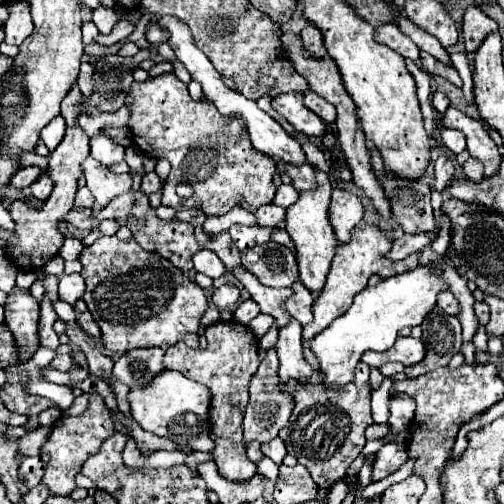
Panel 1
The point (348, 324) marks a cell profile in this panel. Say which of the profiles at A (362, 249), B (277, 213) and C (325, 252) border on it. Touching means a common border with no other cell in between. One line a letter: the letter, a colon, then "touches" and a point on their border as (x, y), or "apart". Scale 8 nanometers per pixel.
A: touches (329, 325)
B: apart
C: apart

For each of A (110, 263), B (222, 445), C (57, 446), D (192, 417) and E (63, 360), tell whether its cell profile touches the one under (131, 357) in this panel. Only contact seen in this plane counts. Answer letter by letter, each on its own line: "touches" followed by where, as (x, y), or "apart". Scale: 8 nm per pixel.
A: touches (144, 347)
B: touches (163, 359)
C: apart
D: touches (149, 382)
E: apart

